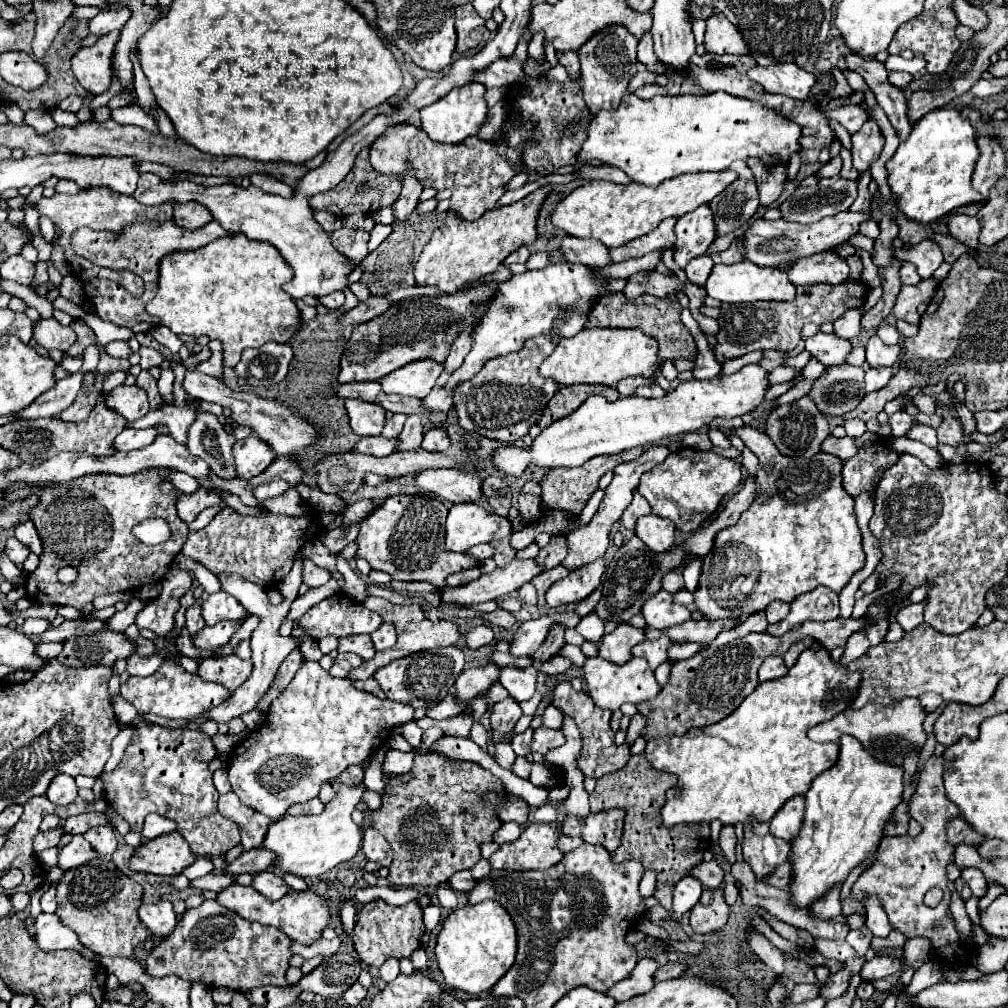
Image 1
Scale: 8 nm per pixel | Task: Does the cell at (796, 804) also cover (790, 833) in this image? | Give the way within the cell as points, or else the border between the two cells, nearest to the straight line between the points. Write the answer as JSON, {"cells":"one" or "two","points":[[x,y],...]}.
{"cells":"one","points":[[800,812]]}

